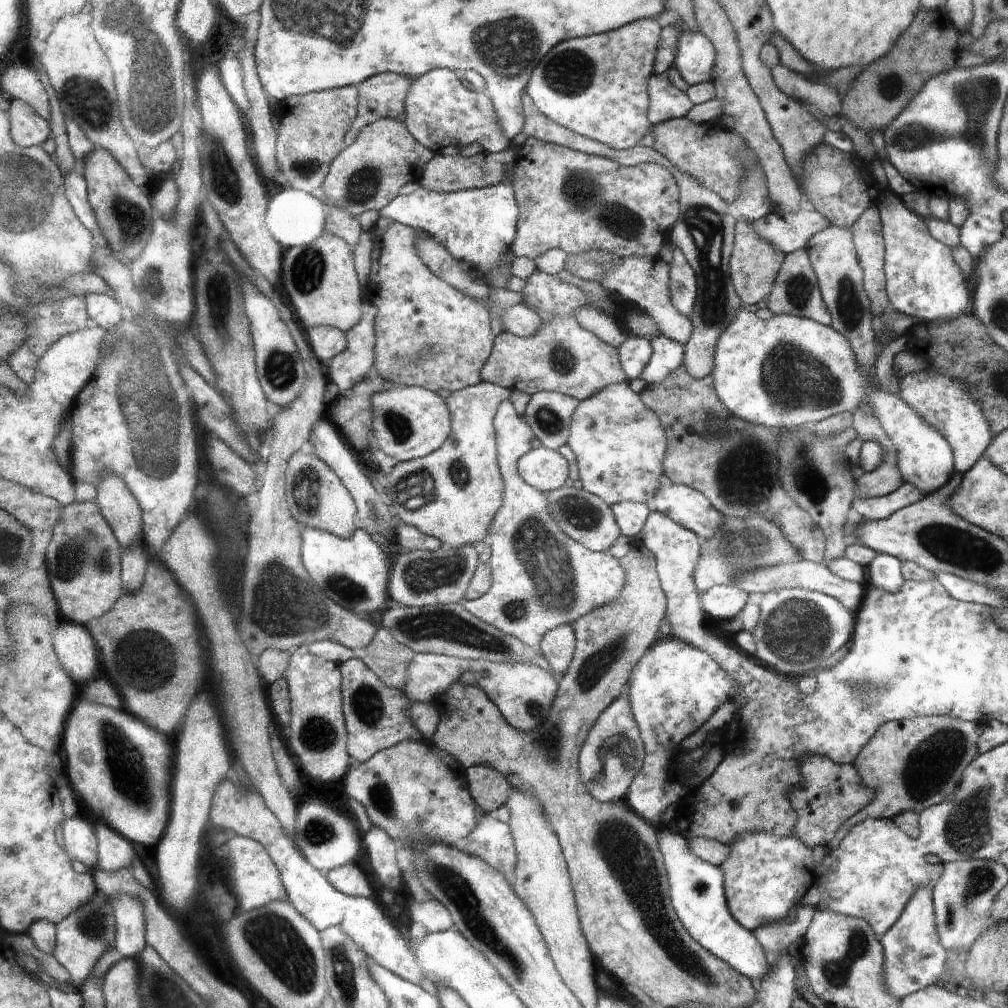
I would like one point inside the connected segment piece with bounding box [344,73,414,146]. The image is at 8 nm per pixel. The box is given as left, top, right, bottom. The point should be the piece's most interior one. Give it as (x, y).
(384, 95)

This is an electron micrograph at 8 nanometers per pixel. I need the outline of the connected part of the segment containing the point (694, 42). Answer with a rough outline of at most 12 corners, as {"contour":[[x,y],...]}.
{"contour":[[683,26],[674,66],[686,86],[710,81],[717,51]]}

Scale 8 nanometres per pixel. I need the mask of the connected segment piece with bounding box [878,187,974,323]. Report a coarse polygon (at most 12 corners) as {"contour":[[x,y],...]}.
{"contour":[[888,187],[878,208],[892,306],[965,315],[972,278]]}

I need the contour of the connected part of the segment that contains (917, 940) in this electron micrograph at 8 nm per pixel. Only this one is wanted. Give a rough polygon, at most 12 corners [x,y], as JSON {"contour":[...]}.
{"contour":[[932,889],[883,935],[884,986],[898,1000],[938,982],[946,950]]}

